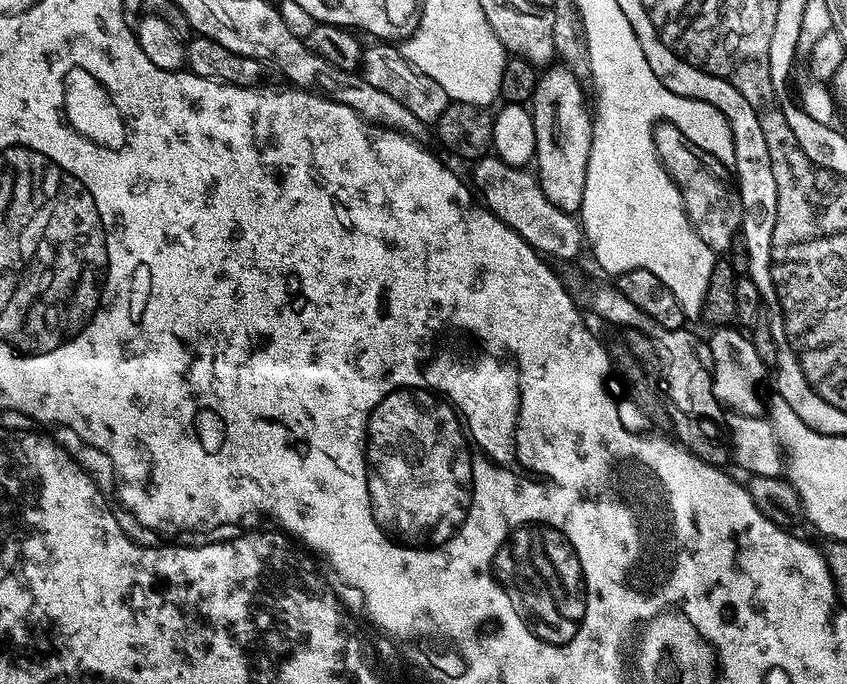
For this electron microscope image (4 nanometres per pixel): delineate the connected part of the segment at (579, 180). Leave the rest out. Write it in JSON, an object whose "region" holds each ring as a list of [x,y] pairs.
{"region":[[[552,66],[547,70],[539,73],[536,81],[536,89],[530,101],[530,111],[532,121],[534,122],[534,134],[536,135],[536,155],[534,157],[534,175],[540,182],[540,188],[546,194],[546,198],[550,198],[550,202],[554,202],[554,206],[558,206],[563,212],[579,213],[580,203],[582,202],[582,194],[586,190],[586,166],[590,158],[590,150],[592,149],[592,124],[593,117],[590,115],[590,108],[584,105],[584,92],[580,89],[581,81],[569,68],[563,66]]]}

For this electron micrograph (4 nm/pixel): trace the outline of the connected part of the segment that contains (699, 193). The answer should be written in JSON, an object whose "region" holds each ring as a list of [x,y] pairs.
{"region":[[[667,122],[655,125],[652,141],[656,144],[656,156],[660,165],[668,171],[668,177],[675,182],[682,194],[682,202],[692,229],[713,252],[724,254],[732,244],[732,235],[735,237],[741,231],[743,212],[737,181],[729,165],[714,158],[714,154],[693,146],[686,134],[678,130],[678,126]]]}

